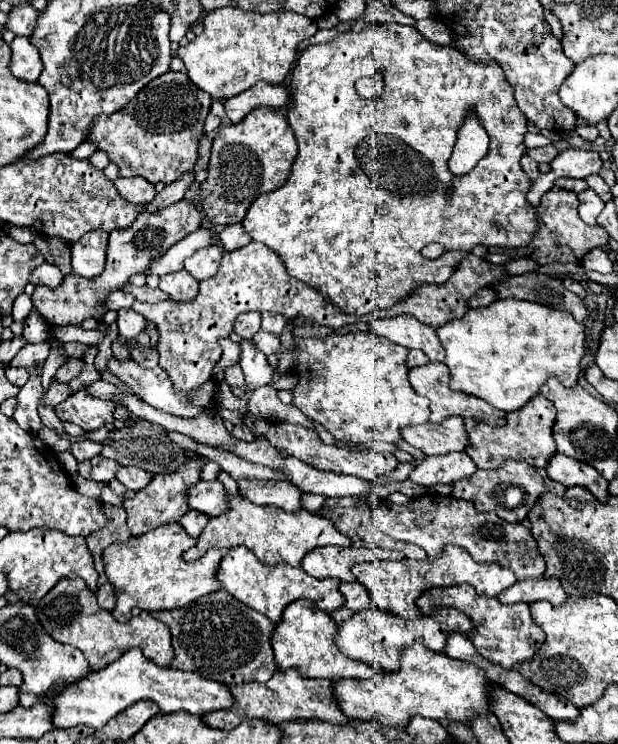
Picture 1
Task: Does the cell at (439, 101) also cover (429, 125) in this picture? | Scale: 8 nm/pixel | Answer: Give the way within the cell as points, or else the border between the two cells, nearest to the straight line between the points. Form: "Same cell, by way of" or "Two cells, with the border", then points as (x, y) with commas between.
Same cell, by way of (429, 110)

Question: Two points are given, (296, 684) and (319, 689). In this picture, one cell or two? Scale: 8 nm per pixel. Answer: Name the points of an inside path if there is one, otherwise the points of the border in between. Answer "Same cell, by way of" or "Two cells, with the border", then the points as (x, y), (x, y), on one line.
Same cell, by way of (309, 692)

